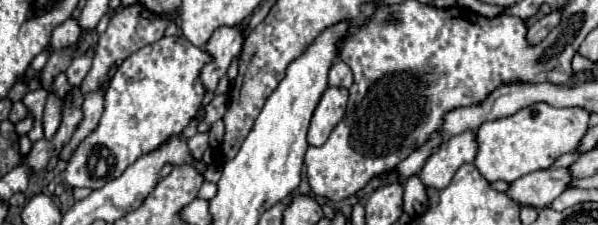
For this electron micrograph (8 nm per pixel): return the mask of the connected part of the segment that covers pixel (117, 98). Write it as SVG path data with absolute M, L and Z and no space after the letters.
M173 35L173 37L161 37L157 43L145 45L133 55L129 55L115 71L113 79L109 81L109 87L105 91L105 109L99 119L99 125L95 131L91 131L73 151L71 159L67 161L65 167L65 181L71 187L89 187L89 189L101 189L107 181L117 179L129 163L133 163L137 157L157 149L161 143L165 143L171 135L181 133L191 119L195 117L203 95L205 87L197 79L201 67L205 65L205 51L199 47L191 45L183 35Z

